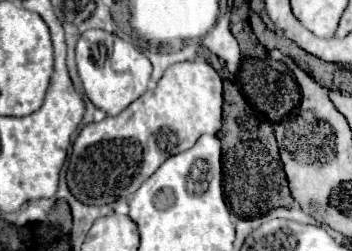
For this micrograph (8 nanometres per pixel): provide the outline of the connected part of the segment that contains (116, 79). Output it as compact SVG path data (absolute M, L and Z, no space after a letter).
M90 29L80 35L76 45L76 65L88 99L96 109L102 109L110 117L118 115L146 91L152 73L152 65L144 53L132 43L100 29Z

